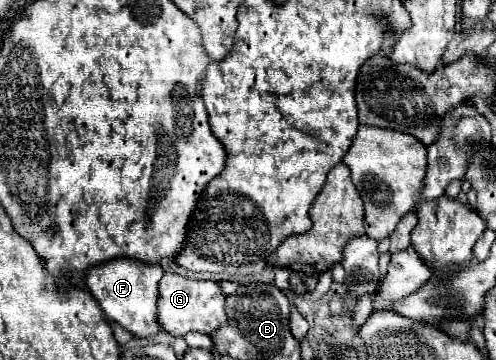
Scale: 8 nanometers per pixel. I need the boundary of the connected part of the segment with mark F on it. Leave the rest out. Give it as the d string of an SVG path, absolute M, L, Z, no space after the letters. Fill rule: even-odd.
M116 258L90 268L86 274L86 284L108 320L118 322L122 328L138 338L146 338L160 332L156 320L156 292L162 274L164 270L160 264L146 264L134 258Z

